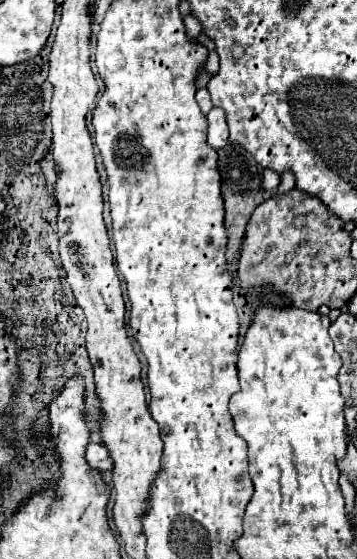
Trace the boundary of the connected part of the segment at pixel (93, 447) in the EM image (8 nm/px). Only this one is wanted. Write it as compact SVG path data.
M89 443L87 461L89 461L91 467L95 467L99 471L111 471L113 469L113 461L111 461L109 449L103 443Z

